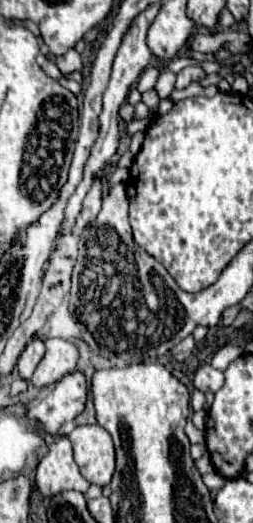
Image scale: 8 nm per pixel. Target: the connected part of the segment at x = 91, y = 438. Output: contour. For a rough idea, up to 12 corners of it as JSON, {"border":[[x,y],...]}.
{"border":[[100,424],[70,432],[82,476],[106,486],[114,474],[114,444]]}

